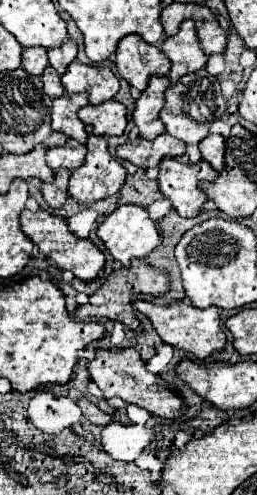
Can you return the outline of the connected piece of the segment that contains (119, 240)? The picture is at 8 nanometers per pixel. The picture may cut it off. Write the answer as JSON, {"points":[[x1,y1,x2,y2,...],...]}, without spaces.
{"points":[[132,204,118,206,108,214,98,226,98,238,122,266,130,266,132,258,146,258,162,242,146,208]]}

